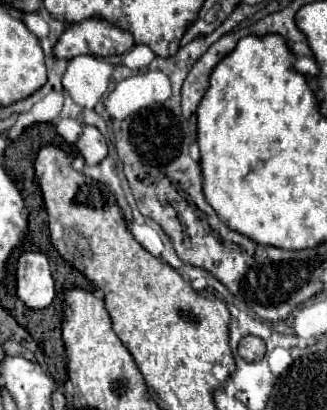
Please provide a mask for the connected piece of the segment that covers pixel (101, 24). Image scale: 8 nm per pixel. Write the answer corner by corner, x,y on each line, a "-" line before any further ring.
87,18
83,22
67,24
53,46
53,56
63,60
71,60
81,54
109,58
125,54
133,46
135,40
129,32
105,22
105,18

